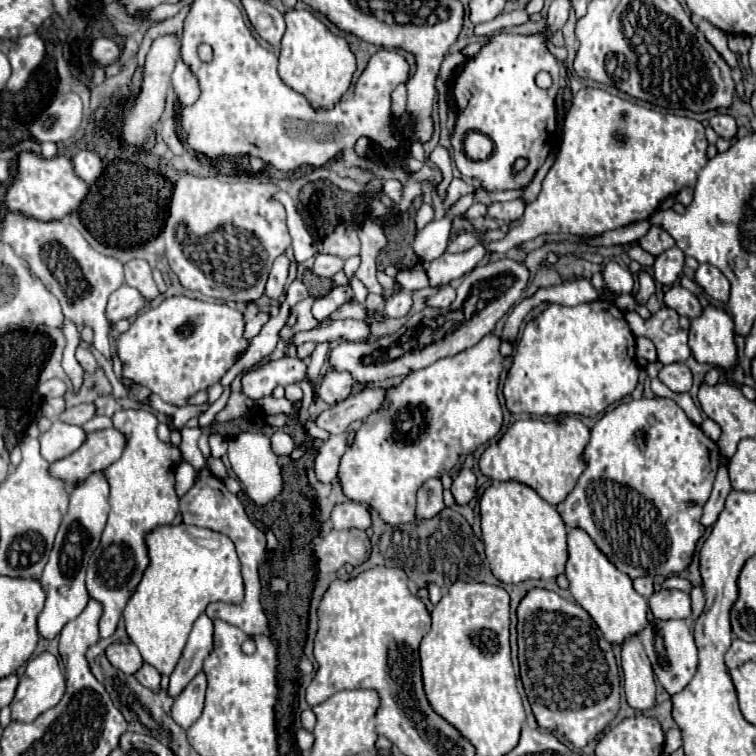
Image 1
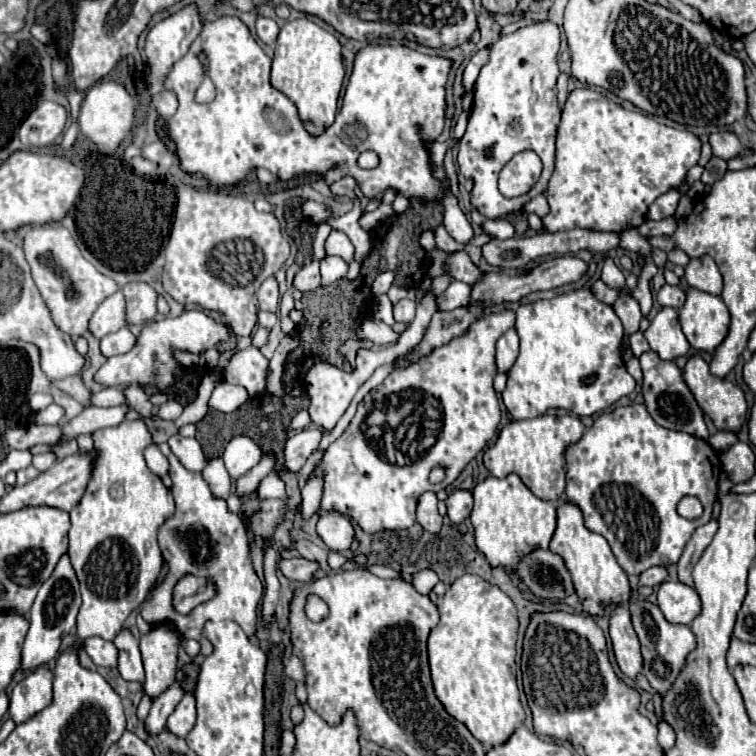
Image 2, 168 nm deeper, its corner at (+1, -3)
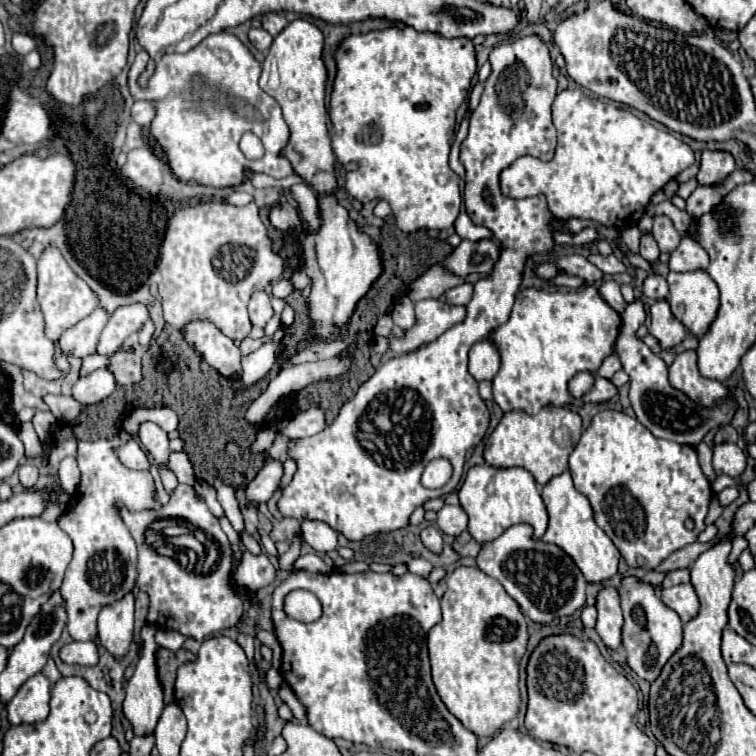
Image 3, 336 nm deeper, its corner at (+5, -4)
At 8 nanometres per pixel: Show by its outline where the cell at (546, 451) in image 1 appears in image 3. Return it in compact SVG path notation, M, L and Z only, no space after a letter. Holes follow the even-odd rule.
M546 406L538 414L528 416L524 412L506 412L484 444L484 460L494 468L526 468L536 484L544 486L554 476L568 470L568 456L578 444L582 434L582 418L566 408Z

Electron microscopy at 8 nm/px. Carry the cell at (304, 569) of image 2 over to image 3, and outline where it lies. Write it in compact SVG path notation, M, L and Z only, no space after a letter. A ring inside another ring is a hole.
M242 546L242 550L244 550L244 554L234 570L234 582L238 584L240 590L254 594L262 586L272 584L278 570L276 570L276 566L272 566L272 562L268 560L266 554L252 556L244 546Z

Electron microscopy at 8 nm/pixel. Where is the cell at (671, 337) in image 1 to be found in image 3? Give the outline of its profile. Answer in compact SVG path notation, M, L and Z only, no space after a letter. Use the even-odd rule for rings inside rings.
M666 300L654 302L650 308L650 316L652 316L652 322L648 332L660 342L662 350L670 350L686 338L684 326L674 318Z

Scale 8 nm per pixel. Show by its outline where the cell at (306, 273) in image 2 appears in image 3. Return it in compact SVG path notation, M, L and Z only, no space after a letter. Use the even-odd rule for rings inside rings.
M282 278L280 282L276 282L276 284L274 284L274 288L272 288L272 294L274 294L274 296L278 296L278 298L286 298L288 294L292 294L292 290L294 290L294 284L292 284L292 280L286 280L286 278Z

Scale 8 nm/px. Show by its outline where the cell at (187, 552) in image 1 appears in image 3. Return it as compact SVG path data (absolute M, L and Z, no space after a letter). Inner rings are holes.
M146 623L142 628L140 636L144 640L144 648L142 648L142 656L136 664L134 676L128 680L126 686L126 698L124 698L124 714L130 720L134 734L148 734L154 732L154 724L158 722L158 716L162 714L164 708L164 692L162 692L162 684L158 680L158 666L156 666L156 652L158 652L158 644L156 644L155 634L157 628L153 624Z

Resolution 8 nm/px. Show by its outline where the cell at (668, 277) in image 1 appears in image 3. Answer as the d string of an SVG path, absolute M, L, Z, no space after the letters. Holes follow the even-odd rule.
M642 236L642 240L640 240L640 256L646 258L648 262L656 262L658 260L660 250L658 250L658 244L654 242L652 236Z

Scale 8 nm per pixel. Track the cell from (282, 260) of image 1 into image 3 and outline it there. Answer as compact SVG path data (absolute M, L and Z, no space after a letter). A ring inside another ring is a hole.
M264 290L254 292L250 306L248 306L248 312L250 312L250 320L254 326L266 326L270 322L270 318L274 316L270 296Z

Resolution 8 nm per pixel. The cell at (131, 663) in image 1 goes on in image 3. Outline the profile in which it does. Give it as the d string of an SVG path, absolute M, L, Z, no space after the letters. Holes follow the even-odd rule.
M70 642L60 650L60 658L66 664L80 664L80 666L94 666L98 664L98 644L88 642Z

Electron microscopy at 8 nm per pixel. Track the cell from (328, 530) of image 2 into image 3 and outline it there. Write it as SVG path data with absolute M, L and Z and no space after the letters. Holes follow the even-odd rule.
M304 520L302 526L304 540L318 552L330 552L338 548L338 532L320 520Z

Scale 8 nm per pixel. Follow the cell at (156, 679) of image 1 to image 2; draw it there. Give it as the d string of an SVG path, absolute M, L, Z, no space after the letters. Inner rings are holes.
M122 629L114 641L118 647L118 671L126 681L144 681L144 667L140 659L140 649L138 649L138 639L130 633L130 629Z

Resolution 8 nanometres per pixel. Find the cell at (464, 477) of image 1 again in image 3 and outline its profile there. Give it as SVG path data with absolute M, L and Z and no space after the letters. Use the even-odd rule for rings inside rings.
M444 504L442 510L438 512L438 528L444 534L452 534L452 536L460 536L460 532L466 530L468 524L468 516L464 512L462 506L452 506L452 504Z

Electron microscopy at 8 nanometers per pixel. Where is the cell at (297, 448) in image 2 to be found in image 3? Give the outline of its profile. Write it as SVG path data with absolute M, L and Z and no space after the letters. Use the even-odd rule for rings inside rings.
M272 460L266 462L266 466L256 474L256 478L248 484L246 488L246 496L250 500L258 502L268 502L272 498L272 494L276 492L276 488L280 486L280 480L284 476L284 464L280 460Z

